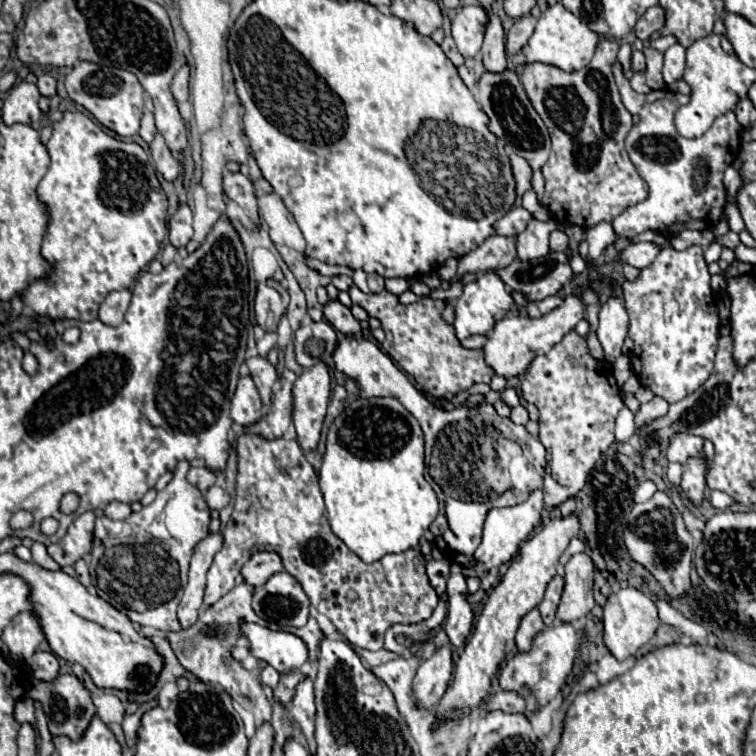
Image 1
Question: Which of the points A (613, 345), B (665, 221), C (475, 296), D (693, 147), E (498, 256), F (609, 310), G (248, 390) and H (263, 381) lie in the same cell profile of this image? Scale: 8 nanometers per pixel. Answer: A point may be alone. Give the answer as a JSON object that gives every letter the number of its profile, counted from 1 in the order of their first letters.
{"A":1,"B":2,"C":3,"D":2,"E":4,"F":1,"G":5,"H":6}

